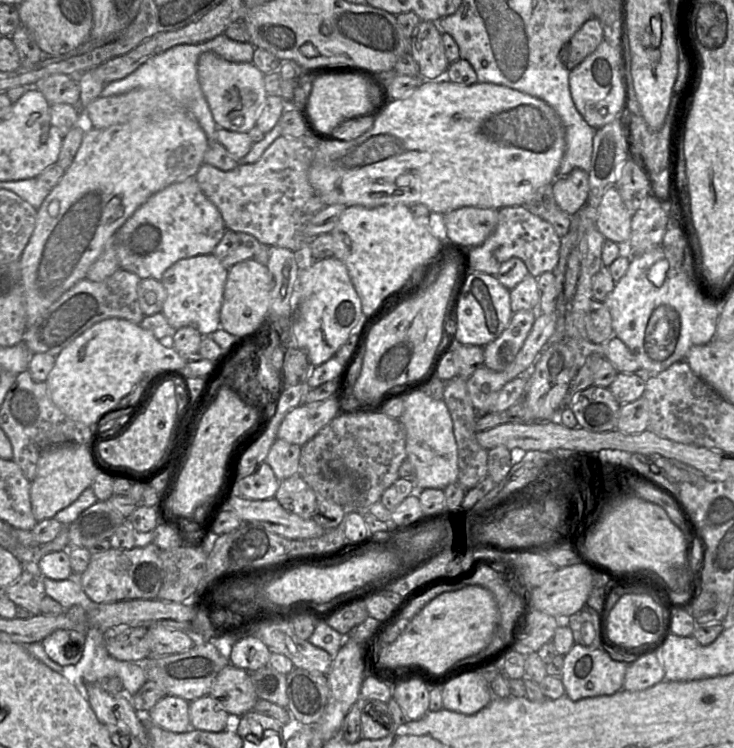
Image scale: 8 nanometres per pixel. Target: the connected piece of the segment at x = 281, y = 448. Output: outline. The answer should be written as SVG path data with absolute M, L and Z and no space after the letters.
M276 439L265 462L272 468L279 481L298 474L301 446Z

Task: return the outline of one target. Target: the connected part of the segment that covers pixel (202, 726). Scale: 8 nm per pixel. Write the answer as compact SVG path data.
M211 696L198 698L189 705L190 729L222 732L226 729L229 713Z

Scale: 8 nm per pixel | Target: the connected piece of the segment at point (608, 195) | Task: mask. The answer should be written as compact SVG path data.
M615 185L604 192L598 207L596 228L605 237L625 246L631 235L632 213L625 206Z

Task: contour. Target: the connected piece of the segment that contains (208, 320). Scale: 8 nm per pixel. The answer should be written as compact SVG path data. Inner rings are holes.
M212 253L178 260L163 273L160 281L166 290L166 299L161 312L172 331L191 326L202 336L207 336L220 328L227 274L228 270Z

